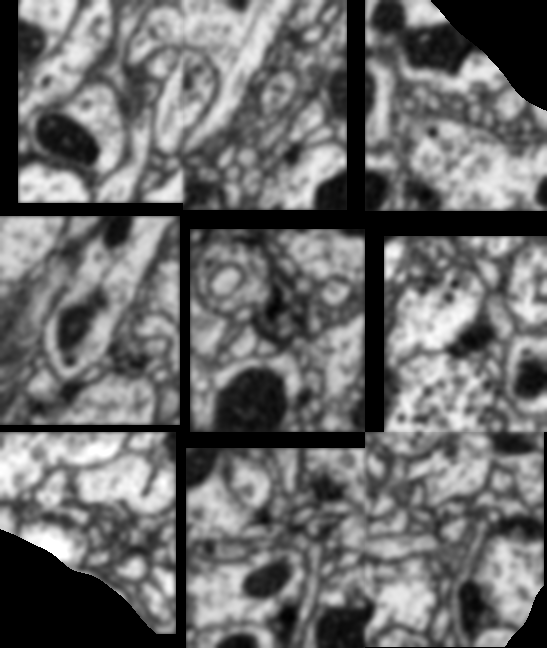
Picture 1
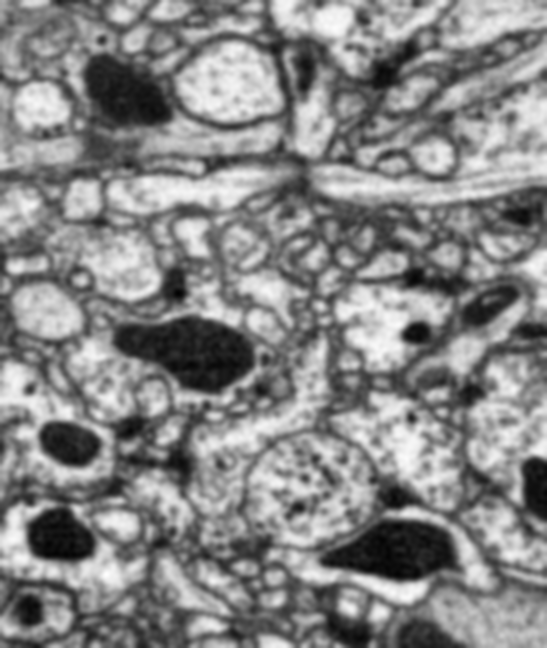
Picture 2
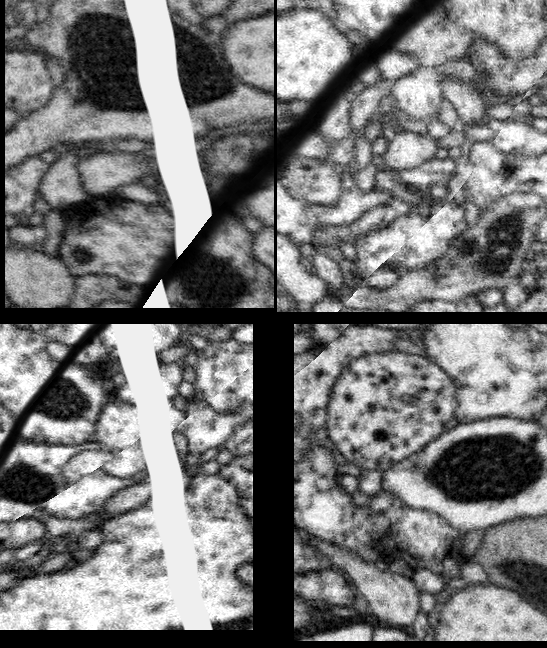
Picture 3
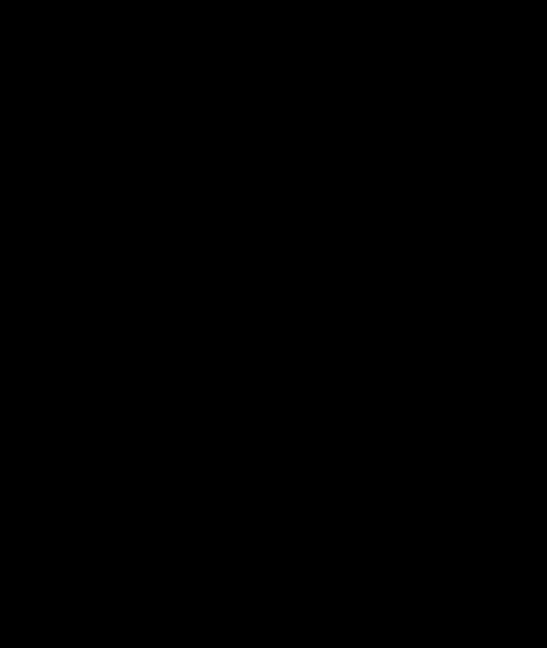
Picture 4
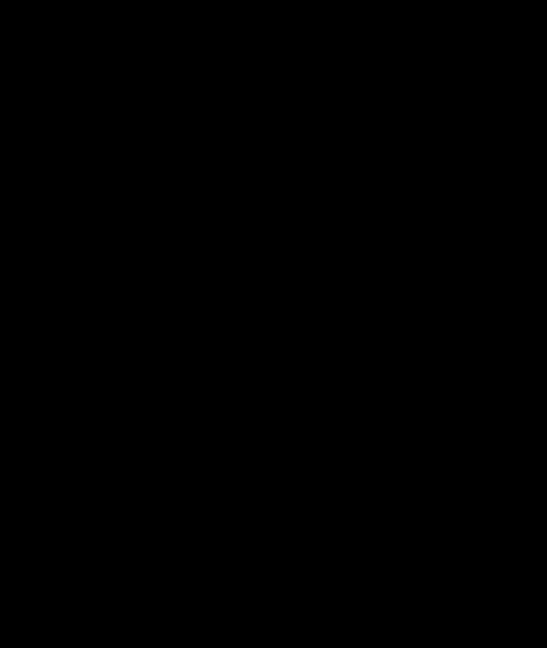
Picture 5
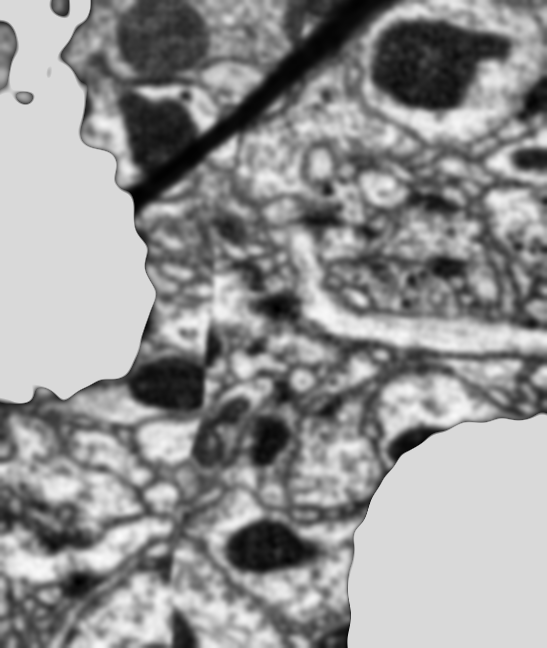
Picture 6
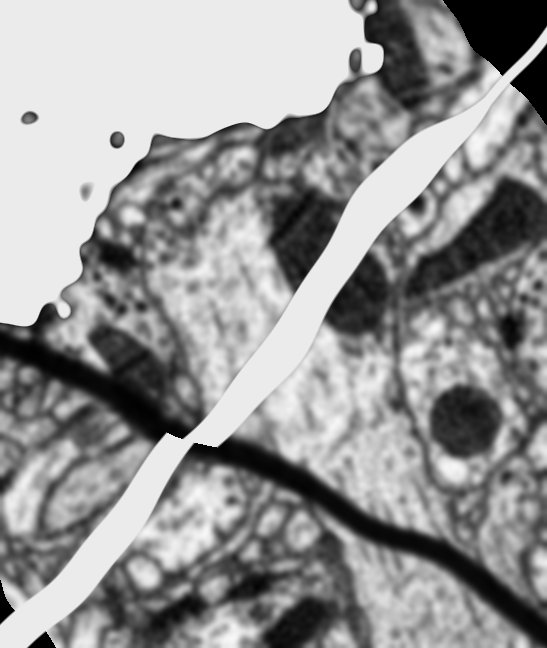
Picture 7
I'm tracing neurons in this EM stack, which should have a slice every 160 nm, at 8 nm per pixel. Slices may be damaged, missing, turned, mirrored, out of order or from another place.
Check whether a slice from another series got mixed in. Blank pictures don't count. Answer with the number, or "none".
7

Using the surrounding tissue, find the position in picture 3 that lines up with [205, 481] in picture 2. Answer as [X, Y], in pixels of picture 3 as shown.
[235, 398]

